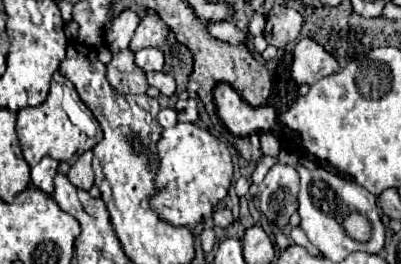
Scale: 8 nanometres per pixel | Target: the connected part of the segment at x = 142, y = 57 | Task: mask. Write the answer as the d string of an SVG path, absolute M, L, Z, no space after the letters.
M146 47L136 51L136 65L144 71L162 71L164 69L164 53L158 47Z

